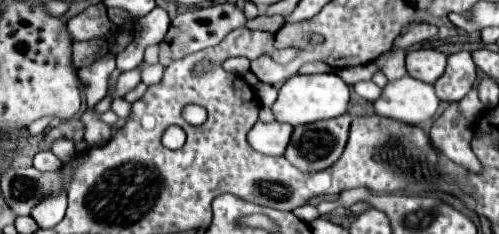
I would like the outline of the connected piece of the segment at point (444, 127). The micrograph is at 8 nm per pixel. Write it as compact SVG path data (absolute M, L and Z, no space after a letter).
M452 103L432 125L430 129L432 145L446 155L456 165L464 167L470 173L480 173L482 163L474 155L470 141L472 141L472 125L460 117L456 103Z

